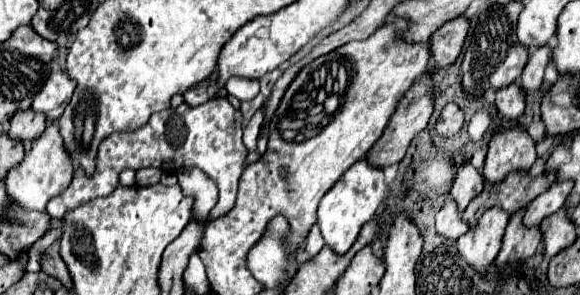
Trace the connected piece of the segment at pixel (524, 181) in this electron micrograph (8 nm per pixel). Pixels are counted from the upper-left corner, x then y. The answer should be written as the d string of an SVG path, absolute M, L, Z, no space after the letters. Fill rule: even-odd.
M511 172L501 184L483 190L463 212L463 222L475 228L479 222L479 214L491 206L499 206L509 216L517 210L529 206L533 198L537 198L543 190L547 190L555 182L555 174L541 174L537 178L529 178L527 172Z

